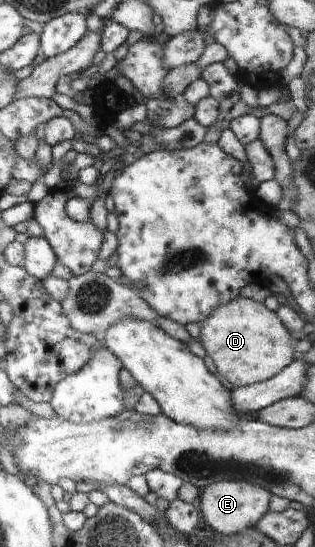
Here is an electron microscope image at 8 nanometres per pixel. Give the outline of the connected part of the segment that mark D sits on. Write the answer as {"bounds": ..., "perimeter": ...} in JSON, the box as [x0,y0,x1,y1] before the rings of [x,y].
{"bounds":[201,298,295,388],"perimeter":[[[237,298],[232,302],[214,309],[204,321],[201,328],[201,343],[206,355],[215,362],[216,372],[220,378],[227,379],[235,388],[261,383],[276,376],[294,360],[295,339],[282,324],[279,316],[265,306],[248,298]]]}

